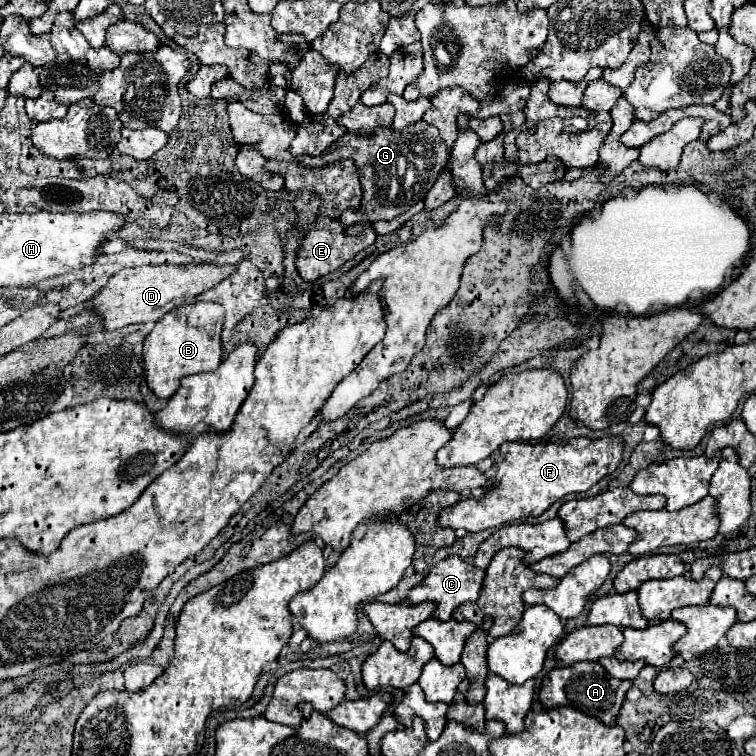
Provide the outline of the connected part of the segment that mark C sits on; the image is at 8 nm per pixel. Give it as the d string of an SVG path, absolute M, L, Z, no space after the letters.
M451 555L451 557L443 559L441 563L437 563L419 587L409 591L407 601L413 603L413 605L419 605L423 601L435 601L437 603L435 617L445 621L445 619L449 619L453 615L453 611L459 605L479 599L479 595L483 591L483 581L485 581L485 571L483 569L479 569L475 565L467 565L459 555Z

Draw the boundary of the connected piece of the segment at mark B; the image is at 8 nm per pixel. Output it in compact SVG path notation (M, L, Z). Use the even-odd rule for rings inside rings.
M189 303L159 319L143 343L145 381L157 399L171 399L181 387L181 377L215 371L221 363L219 333L223 327L223 307L219 303Z

